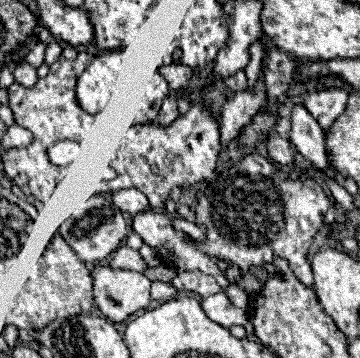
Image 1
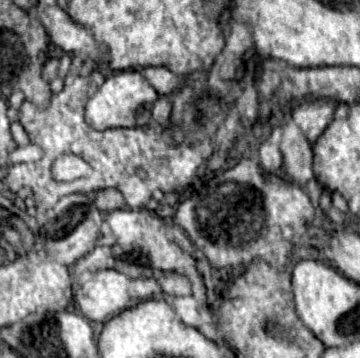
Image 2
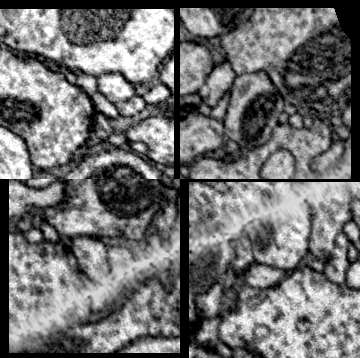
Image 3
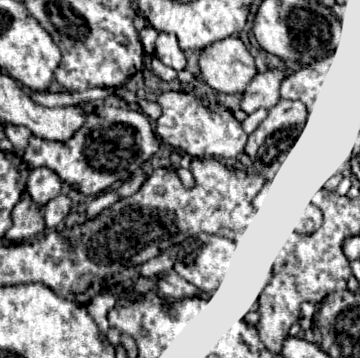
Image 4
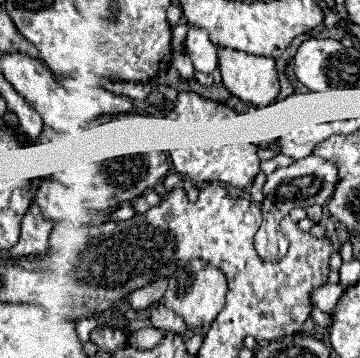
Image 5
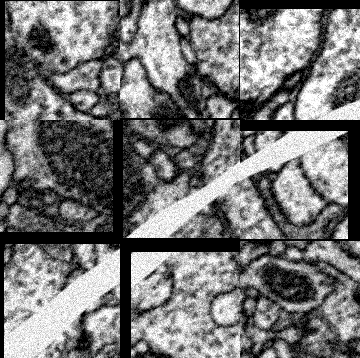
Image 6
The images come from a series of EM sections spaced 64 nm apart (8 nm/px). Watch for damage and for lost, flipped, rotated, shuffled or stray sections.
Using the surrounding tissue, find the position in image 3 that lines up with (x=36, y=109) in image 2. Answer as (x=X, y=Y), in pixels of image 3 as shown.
(x=357, y=194)

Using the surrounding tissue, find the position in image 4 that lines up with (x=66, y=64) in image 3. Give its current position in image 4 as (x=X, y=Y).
(x=138, y=9)

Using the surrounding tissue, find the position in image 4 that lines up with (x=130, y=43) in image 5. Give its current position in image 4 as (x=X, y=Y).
(x=102, y=52)

